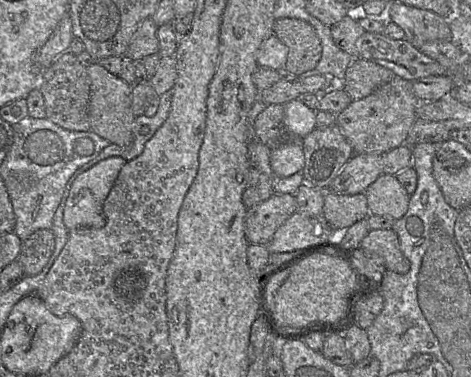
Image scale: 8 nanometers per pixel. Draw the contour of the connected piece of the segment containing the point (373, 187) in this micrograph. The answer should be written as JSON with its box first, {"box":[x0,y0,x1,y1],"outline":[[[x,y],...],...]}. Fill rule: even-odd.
{"box":[365,173,410,218],"outline":[[[382,173],[365,190],[369,214],[389,215],[401,218],[408,209],[410,194],[396,175]]]}

